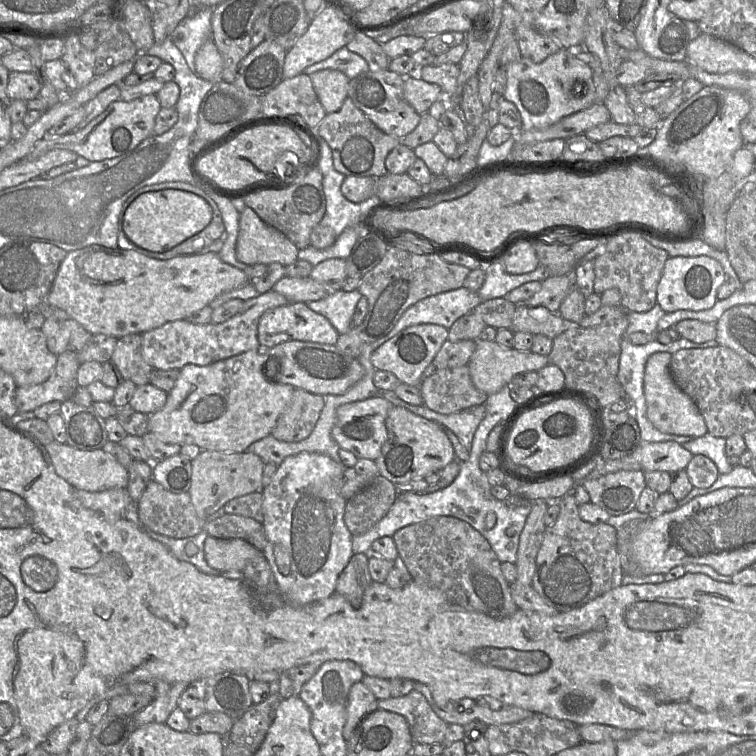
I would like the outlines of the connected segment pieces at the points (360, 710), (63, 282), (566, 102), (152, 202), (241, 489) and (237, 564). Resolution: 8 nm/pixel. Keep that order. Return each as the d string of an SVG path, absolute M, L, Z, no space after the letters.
M361 681L352 685L347 699L346 722L342 730L346 742L353 737L353 732L361 721L378 709L377 704L378 699L374 693Z
M91 245L67 253L50 289L48 304L50 309L65 311L92 335L104 334L120 339L129 334L143 334L168 322L185 320L223 293L249 282L244 271L223 262L214 252L160 260L135 250Z
M561 48L540 63L534 63L528 58L509 63L506 67L506 89L503 97L515 104L521 114L522 130L545 128L558 122L563 117L577 113L595 104L596 89L593 83L593 70L587 64L577 59L573 49Z
M163 189L139 195L126 209L123 230L135 245L152 252L163 253L204 230L212 220L209 203L199 195Z
M202 450L192 461L191 487L188 491L199 518L211 520L230 500L261 491L265 462L256 454Z
M208 536L204 543L208 565L220 572L241 572L262 551L243 539L218 539Z

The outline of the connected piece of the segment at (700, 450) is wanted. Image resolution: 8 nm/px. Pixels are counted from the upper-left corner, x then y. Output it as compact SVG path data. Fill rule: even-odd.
M707 432L705 435L693 438L682 444L693 455L704 455L710 458L718 468L719 474L727 474L732 471L729 457L726 455L726 439L717 437Z

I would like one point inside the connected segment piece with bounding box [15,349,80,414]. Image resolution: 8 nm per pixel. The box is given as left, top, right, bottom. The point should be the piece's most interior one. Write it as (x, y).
(62, 384)

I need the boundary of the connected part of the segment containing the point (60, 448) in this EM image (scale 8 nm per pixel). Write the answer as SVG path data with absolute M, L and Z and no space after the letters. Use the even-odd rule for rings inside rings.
M52 441L46 445L46 450L57 474L76 490L101 492L115 488L127 488L128 470L103 449L80 450L66 443Z

